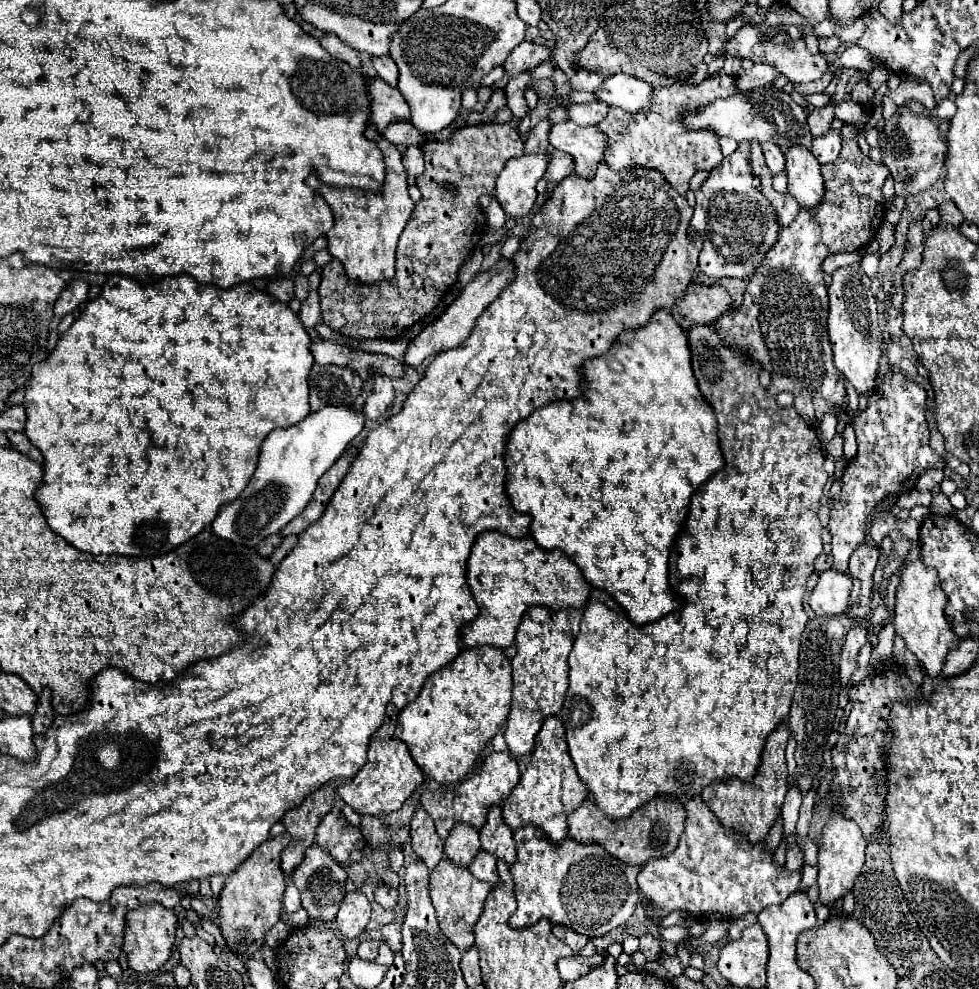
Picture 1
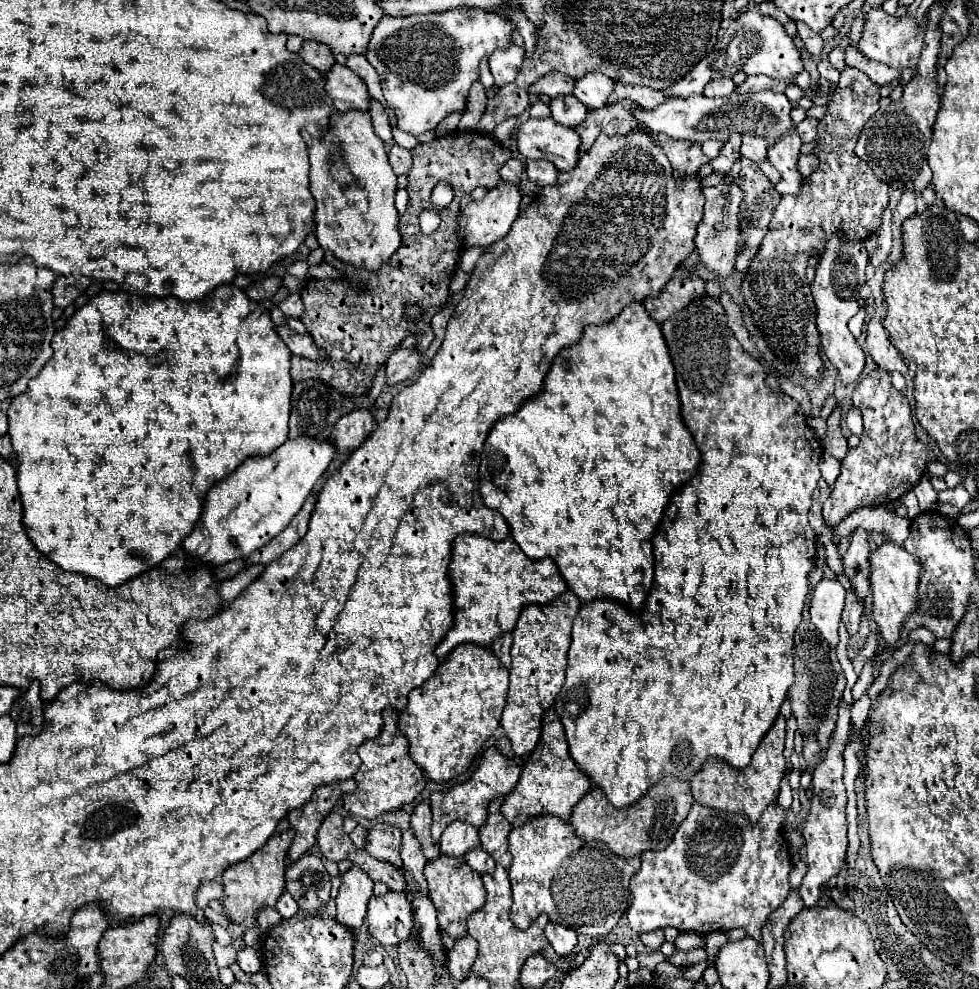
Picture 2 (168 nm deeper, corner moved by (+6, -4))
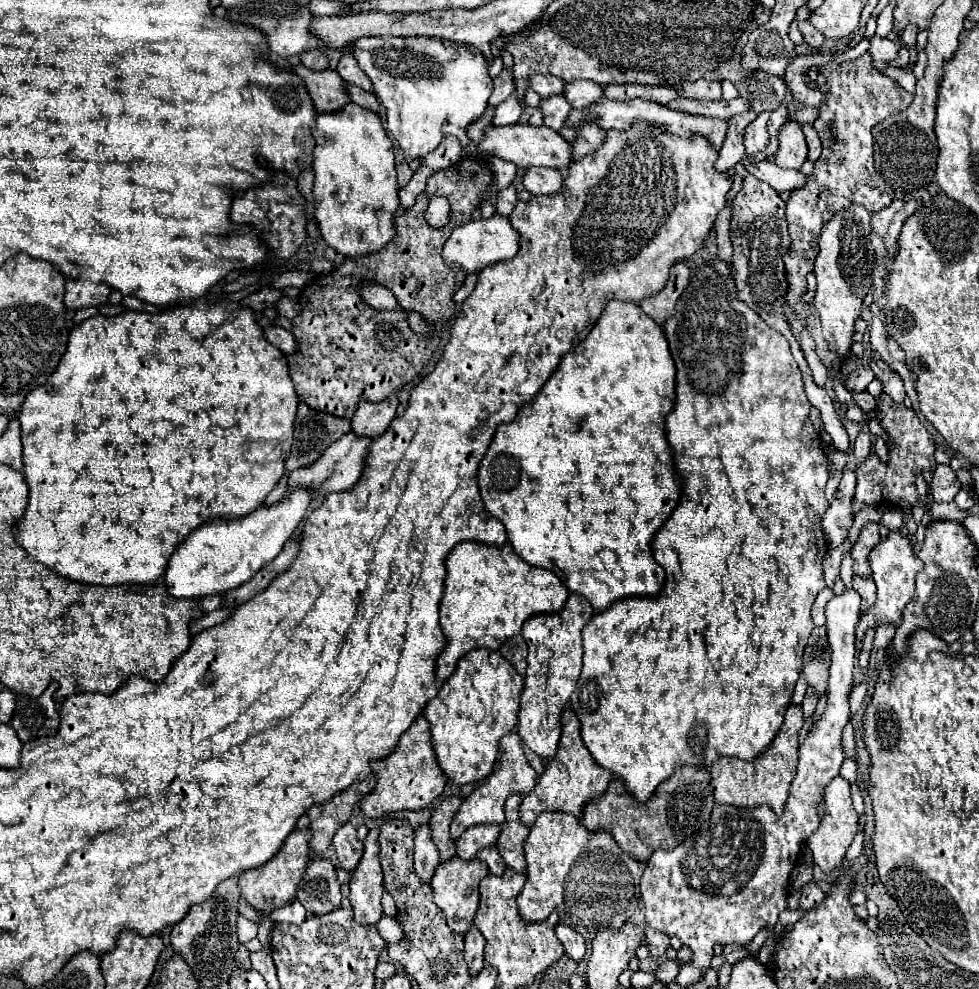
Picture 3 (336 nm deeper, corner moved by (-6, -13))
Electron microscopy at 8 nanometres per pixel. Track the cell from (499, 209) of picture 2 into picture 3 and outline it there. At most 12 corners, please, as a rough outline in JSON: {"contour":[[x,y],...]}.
{"contour":[[509,216],[457,226],[447,264],[477,272],[513,258],[519,232]]}

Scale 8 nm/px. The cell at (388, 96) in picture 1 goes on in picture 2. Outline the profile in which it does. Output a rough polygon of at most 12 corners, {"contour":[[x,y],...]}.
{"contour":[[343,65],[325,75],[325,91],[341,113],[369,111],[371,95]]}

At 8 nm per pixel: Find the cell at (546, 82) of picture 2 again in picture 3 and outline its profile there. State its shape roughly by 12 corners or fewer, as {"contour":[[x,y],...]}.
{"contour":[[551,74],[531,76],[531,88],[545,96],[561,96],[565,80]]}

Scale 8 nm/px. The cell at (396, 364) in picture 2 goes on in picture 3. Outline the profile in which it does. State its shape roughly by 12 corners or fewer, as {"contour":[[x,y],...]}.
{"contour":[[399,390],[380,402],[359,402],[351,428],[381,436],[399,404]]}

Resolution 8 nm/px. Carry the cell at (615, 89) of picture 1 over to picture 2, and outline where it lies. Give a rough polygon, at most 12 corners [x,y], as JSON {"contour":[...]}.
{"contour":[[599,73],[575,81],[573,95],[587,109],[601,109],[615,81]]}

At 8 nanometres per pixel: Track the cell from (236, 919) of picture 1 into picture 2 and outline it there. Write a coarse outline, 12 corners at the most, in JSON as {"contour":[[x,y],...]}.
{"contour":[[283,831],[223,873],[223,907],[233,923],[257,925],[285,889]]}

